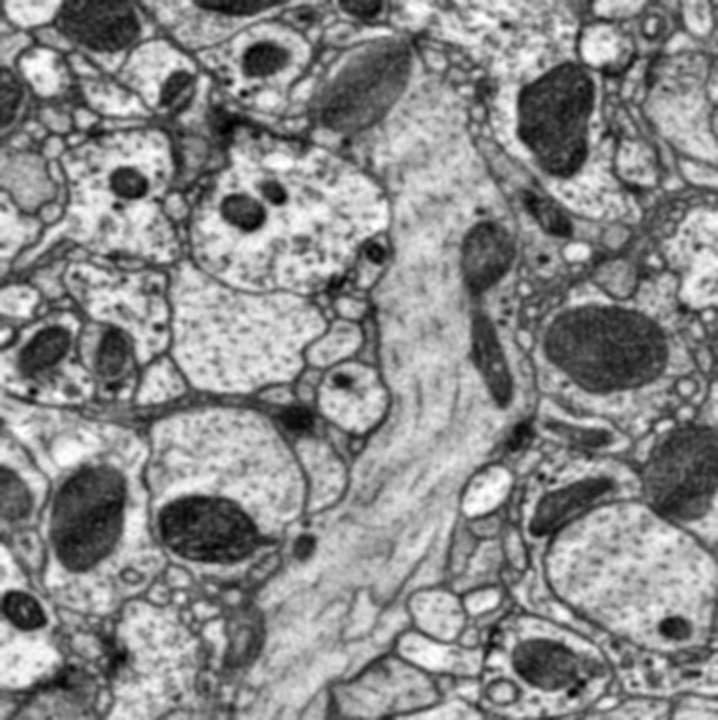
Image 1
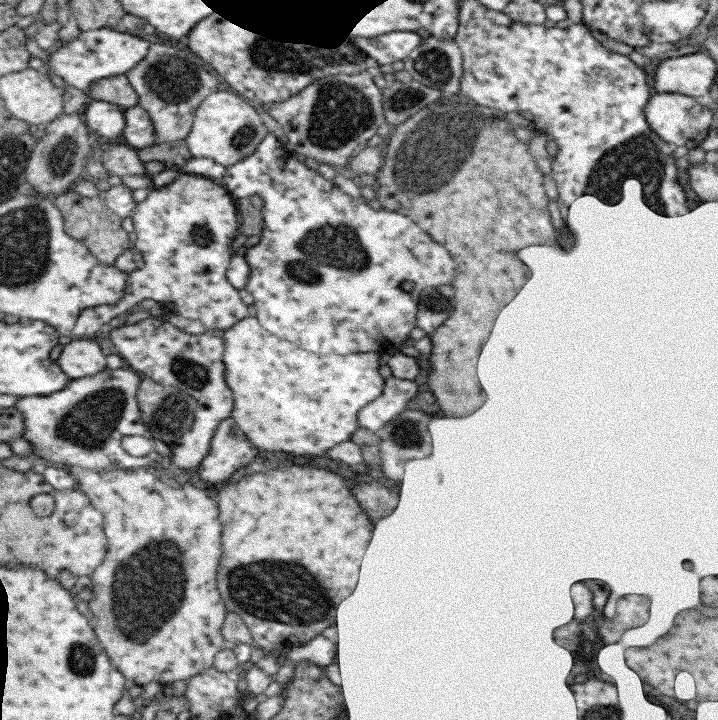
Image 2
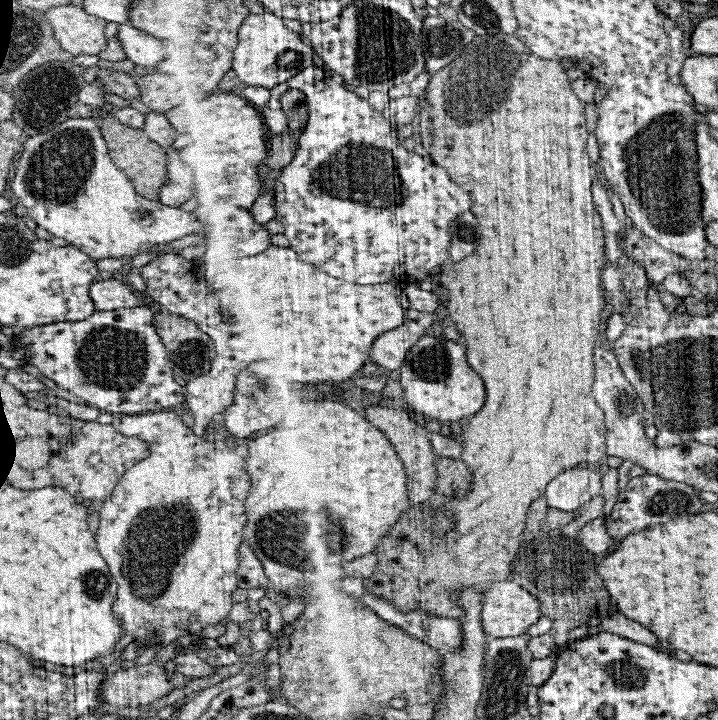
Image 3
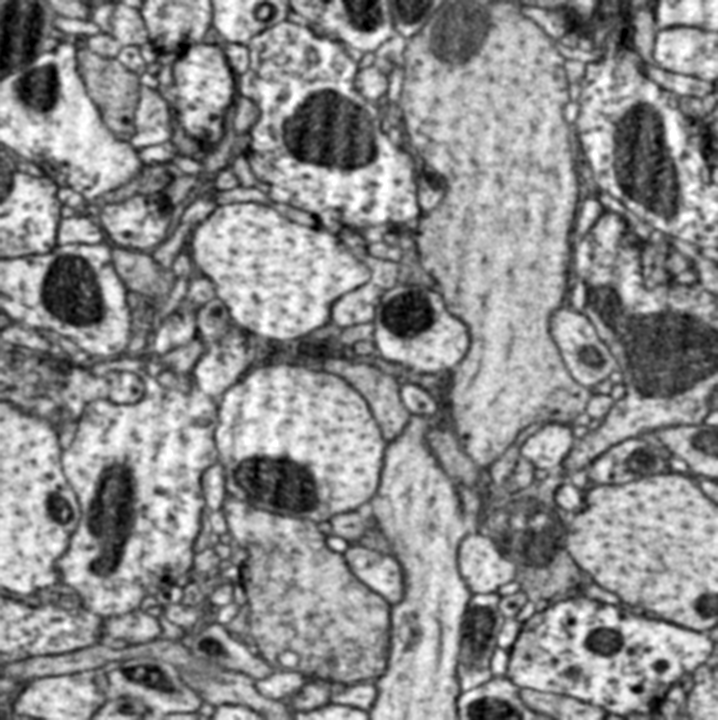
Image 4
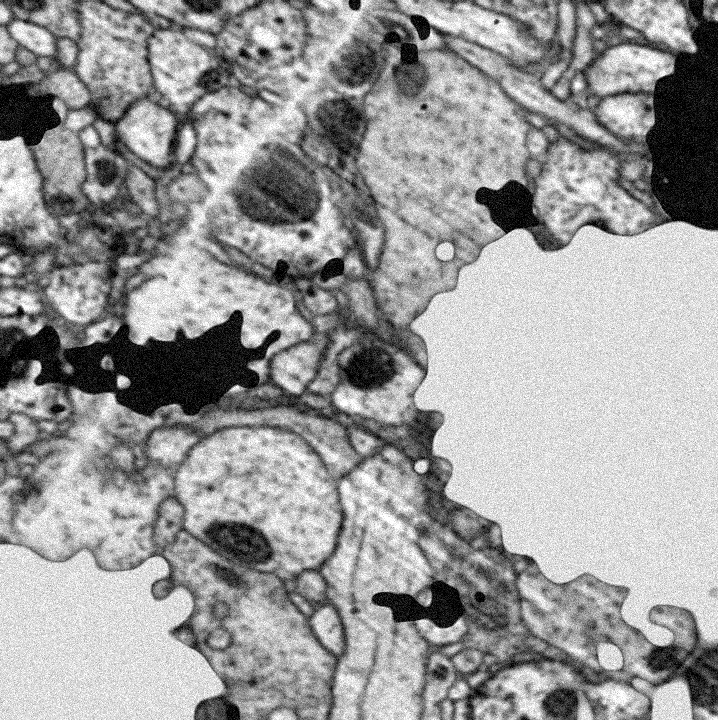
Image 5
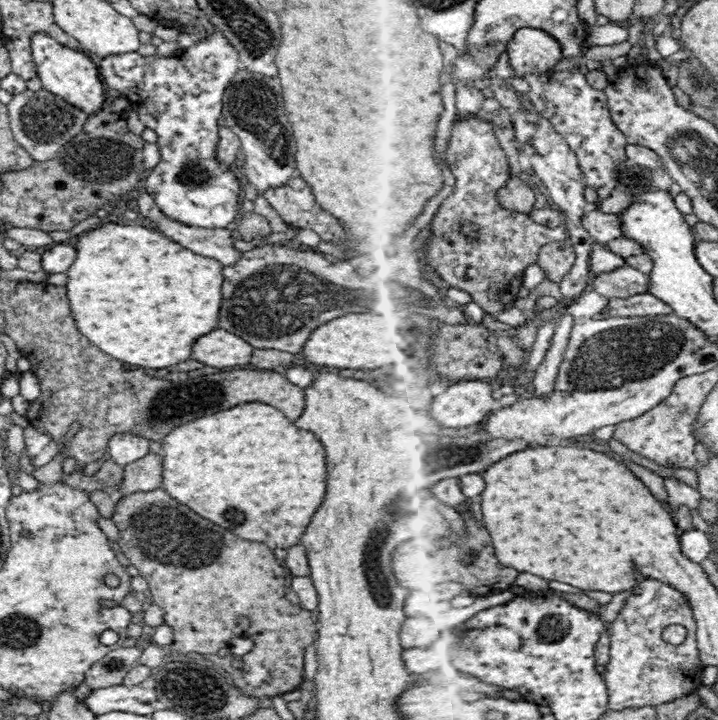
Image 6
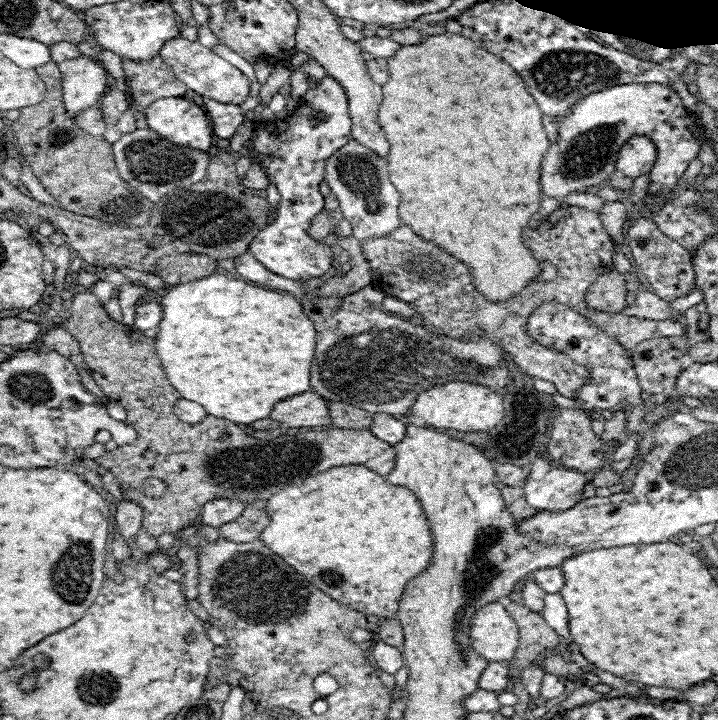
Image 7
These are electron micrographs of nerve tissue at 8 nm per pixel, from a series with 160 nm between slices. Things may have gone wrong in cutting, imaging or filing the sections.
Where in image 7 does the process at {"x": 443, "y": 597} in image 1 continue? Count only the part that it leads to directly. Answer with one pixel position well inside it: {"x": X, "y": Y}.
{"x": 494, "y": 637}

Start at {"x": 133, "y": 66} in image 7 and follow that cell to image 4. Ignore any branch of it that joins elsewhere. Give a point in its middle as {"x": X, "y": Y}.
{"x": 177, "y": 16}

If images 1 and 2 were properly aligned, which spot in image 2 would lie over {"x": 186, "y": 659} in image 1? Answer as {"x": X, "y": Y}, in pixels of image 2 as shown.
{"x": 251, "y": 717}

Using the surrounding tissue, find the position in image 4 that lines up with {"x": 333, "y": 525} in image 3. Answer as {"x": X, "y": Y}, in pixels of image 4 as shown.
{"x": 310, "y": 483}

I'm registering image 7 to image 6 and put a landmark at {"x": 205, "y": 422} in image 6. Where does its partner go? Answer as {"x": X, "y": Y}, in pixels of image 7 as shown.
{"x": 302, "y": 482}

